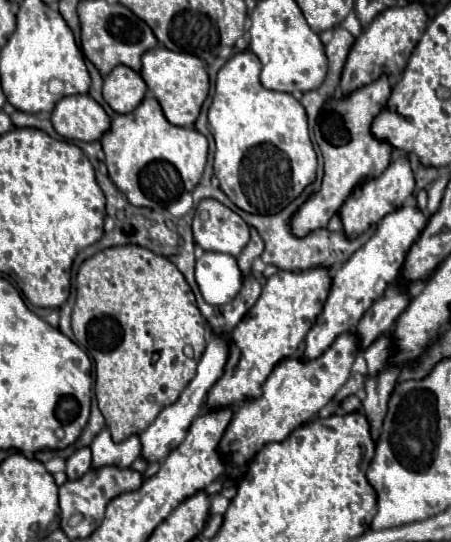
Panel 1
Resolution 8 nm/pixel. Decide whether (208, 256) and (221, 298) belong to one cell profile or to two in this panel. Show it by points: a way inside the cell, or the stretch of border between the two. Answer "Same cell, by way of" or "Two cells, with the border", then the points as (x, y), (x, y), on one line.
Same cell, by way of (226, 280)

